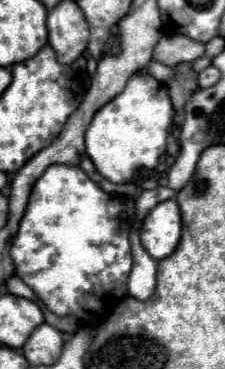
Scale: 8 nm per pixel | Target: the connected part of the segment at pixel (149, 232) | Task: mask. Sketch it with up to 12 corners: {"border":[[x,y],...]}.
{"border":[[173,198],[147,214],[139,238],[157,262],[181,238],[181,212]]}

